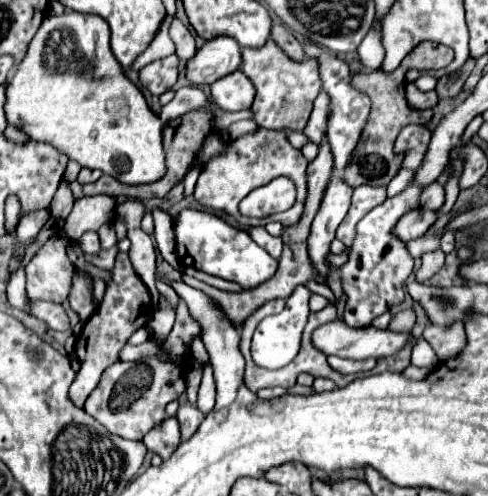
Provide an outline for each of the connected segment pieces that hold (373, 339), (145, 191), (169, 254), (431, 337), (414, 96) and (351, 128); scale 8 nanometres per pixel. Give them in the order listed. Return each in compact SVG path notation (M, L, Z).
M344 293L340 298L340 303L337 305L337 320L333 323L327 323L323 325L321 329L317 329L313 333L313 343L319 351L323 351L325 355L339 355L343 359L367 359L367 357L373 357L373 359L379 359L379 357L387 357L387 355L393 355L395 351L399 351L407 337L401 335L401 333L391 333L391 331L385 331L385 329L375 329L375 327L363 327L363 329L355 329L355 327L349 327L345 321L343 321L343 313L345 310L346 299Z
M199 109L199 111L193 111L193 113L185 113L185 117L179 117L179 121L175 123L167 123L165 129L163 129L163 147L165 147L165 153L167 153L167 173L163 179L151 183L151 185L135 185L135 187L127 187L127 185L121 185L117 179L109 177L109 175L103 175L99 177L95 183L89 183L89 185L83 185L79 181L73 181L71 183L71 191L73 191L73 197L75 199L81 199L81 197L87 197L87 195L99 195L99 193L107 193L107 195L113 195L113 197L131 197L131 199L153 199L153 197L165 197L179 181L183 181L185 173L189 171L189 167L193 165L203 141L207 135L213 133L213 113L207 111L207 109Z
M153 209L151 211L153 217L155 217L155 243L157 243L157 249L159 253L163 255L163 259L177 271L183 269L183 265L177 261L177 255L175 255L175 237L173 237L173 229L171 229L171 215L161 211L161 209Z
M453 321L453 325L449 327L429 323L423 331L423 337L433 347L439 361L445 361L447 357L457 355L461 347L465 345L465 331L463 331L461 321Z
M407 83L407 103L415 109L427 109L427 107L435 107L439 103L439 97L435 91L423 93L413 83Z
M307 43L305 45L305 55L307 57L313 57L317 59L317 65L319 65L319 77L321 77L321 85L323 85L323 91L329 95L329 129L327 129L327 137L329 137L329 143L331 143L331 151L333 151L333 157L335 157L335 173L341 175L359 137L361 137L361 131L365 127L365 121L369 117L369 111L371 111L371 101L365 93L357 91L351 87L351 75L349 75L349 65L339 59L337 55L333 53L327 53L325 49L321 49L319 45L313 45L313 43Z

